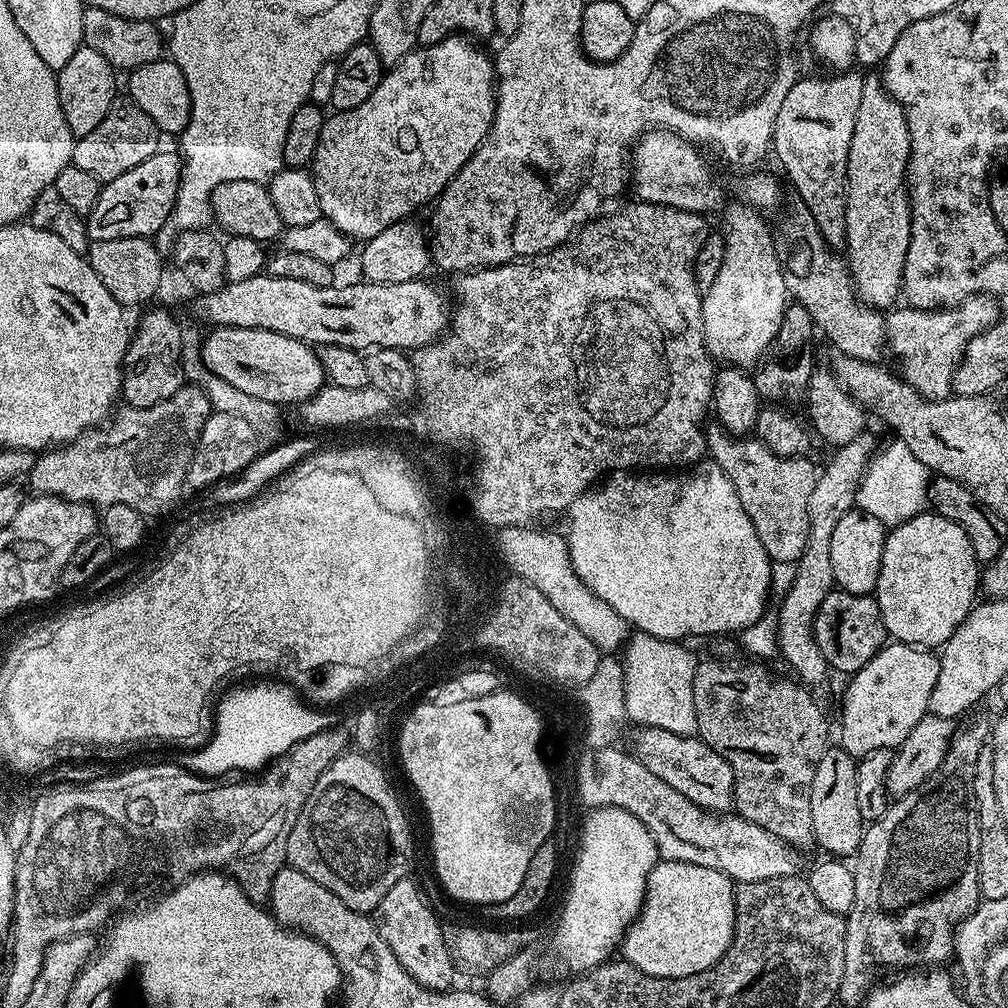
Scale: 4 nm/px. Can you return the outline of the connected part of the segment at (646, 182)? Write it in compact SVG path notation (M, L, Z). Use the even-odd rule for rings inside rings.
M649 130L634 145L634 167L630 172L630 184L641 201L661 204L687 212L719 213L725 207L724 188L712 177L710 169L699 156L697 145L684 140L677 132Z

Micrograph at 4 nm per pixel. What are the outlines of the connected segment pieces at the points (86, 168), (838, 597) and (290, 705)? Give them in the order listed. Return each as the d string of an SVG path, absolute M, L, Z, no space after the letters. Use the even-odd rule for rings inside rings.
M113 103L106 118L102 118L102 122L98 122L90 134L79 137L72 145L72 164L75 168L101 182L118 178L118 174L126 174L126 170L134 170L138 162L146 162L146 158L150 158L161 147L161 137L154 121L142 114L137 104L120 103Z
M833 590L829 596L822 598L822 606L818 606L816 617L812 619L812 634L829 669L833 673L845 674L862 670L862 666L866 666L866 662L870 662L874 654L884 649L889 639L886 626L882 622L882 610L878 610L875 595L859 596L839 590Z
M254 684L228 693L220 702L216 712L216 726L209 740L200 750L181 758L181 765L205 778L220 778L234 770L256 772L267 767L277 757L289 751L300 741L314 734L329 731L335 724L335 716L306 706L291 687L284 684Z

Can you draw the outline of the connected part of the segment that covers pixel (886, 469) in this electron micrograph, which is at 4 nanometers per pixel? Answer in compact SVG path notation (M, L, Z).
M892 438L881 452L879 449L868 461L868 469L865 470L864 477L856 488L855 507L878 518L878 522L885 526L895 526L920 515L929 507L929 483L928 467L918 462L914 454L910 454L910 446L906 446L906 442Z

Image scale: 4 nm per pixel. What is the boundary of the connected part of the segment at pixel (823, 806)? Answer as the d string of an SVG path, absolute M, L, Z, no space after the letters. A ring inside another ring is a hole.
M830 746L816 763L814 782L810 790L810 818L815 843L825 848L832 858L848 858L860 849L866 821L858 810L857 761L846 749Z

